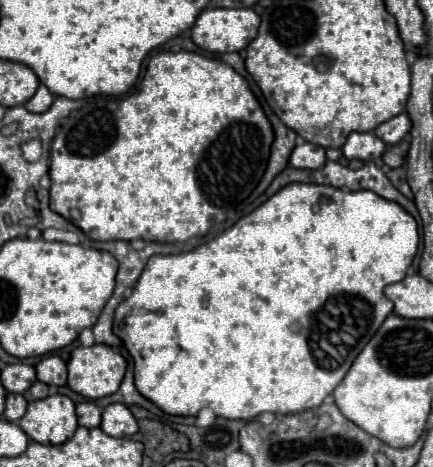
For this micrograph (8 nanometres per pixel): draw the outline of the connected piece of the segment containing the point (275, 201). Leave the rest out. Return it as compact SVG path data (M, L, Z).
M289 184L211 242L201 244L199 248L183 254L151 256L131 296L117 306L113 332L123 340L125 348L133 356L137 390L167 414L195 416L201 408L211 408L217 416L229 420L253 420L263 412L293 414L311 410L317 408L325 400L325 396L335 390L335 386L345 378L359 352L373 338L383 320L393 312L393 302L385 298L383 290L385 286L401 282L405 278L407 268L411 266L417 250L417 222L399 204L393 204L391 200L381 200L381 196L370 190L345 192L333 186Z

